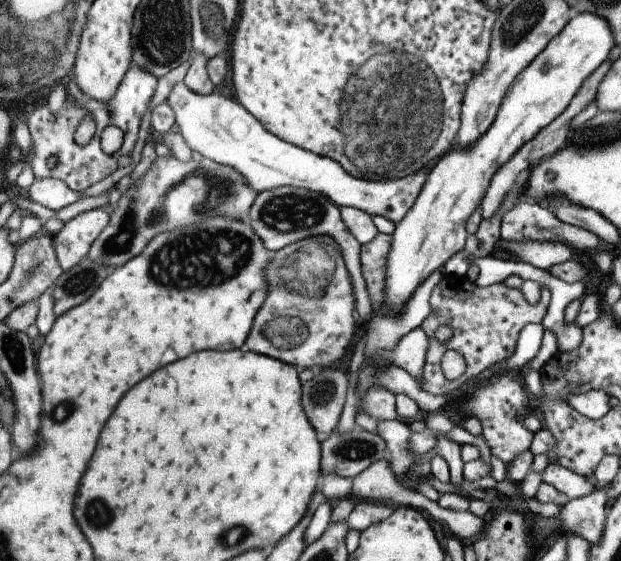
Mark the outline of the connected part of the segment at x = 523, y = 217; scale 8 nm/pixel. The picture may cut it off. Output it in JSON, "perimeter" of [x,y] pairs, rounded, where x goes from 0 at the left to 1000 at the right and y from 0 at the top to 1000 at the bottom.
{"perimeter":[[[834,355],[831,365],[821,376],[815,376],[805,390],[805,426],[812,433],[841,433],[841,430],[908,433],[908,437],[915,437],[918,444],[928,444],[928,447],[944,447],[944,444],[950,447],[963,437],[966,422],[937,408],[937,405],[924,405],[924,401],[902,394],[882,365],[866,365],[866,362],[857,362],[857,358]]]}

